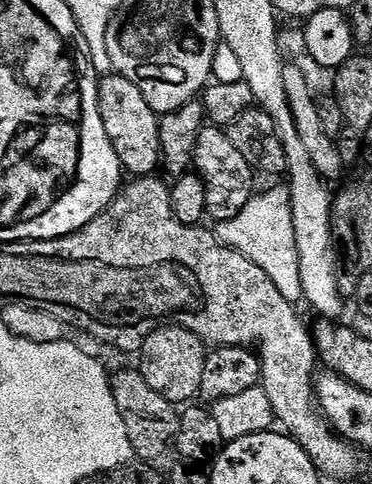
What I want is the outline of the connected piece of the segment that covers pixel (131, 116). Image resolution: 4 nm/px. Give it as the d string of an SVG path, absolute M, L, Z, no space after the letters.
M110 73L98 85L98 112L104 121L108 141L122 162L123 172L134 177L150 177L159 170L162 154L160 153L160 117L144 101L144 93L132 85L124 76Z

